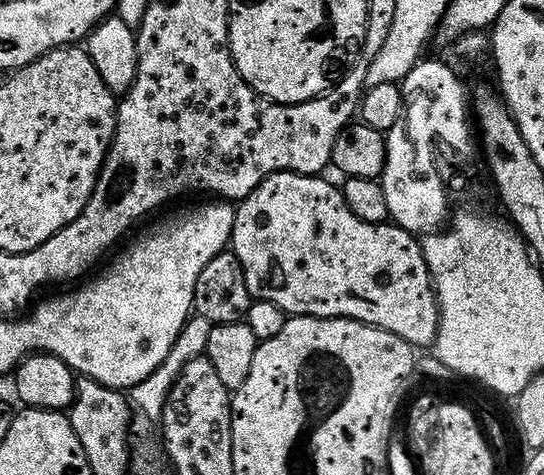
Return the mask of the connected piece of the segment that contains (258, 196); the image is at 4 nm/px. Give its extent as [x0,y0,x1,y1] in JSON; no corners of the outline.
[229,173,438,347]

